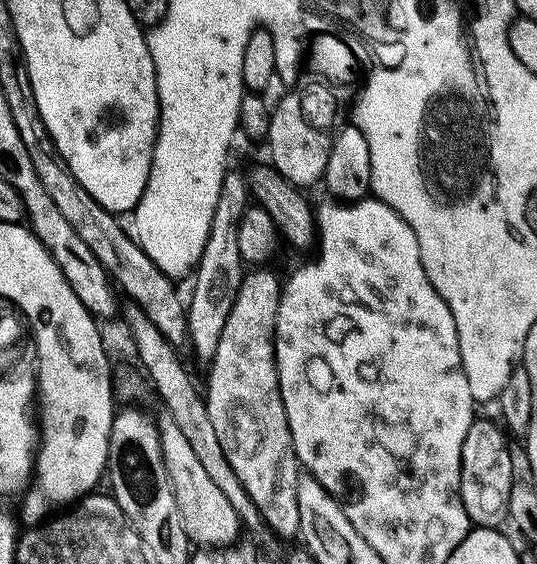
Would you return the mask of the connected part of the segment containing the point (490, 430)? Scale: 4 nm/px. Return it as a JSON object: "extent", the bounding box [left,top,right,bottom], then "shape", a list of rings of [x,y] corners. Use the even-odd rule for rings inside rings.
{"extent":[461,419,513,529],"shape":[[[474,419],[467,431],[467,439],[463,439],[461,456],[463,507],[467,511],[470,522],[483,529],[496,529],[506,524],[513,486],[511,451],[509,450],[511,441],[506,430],[496,420],[494,421]]]}

